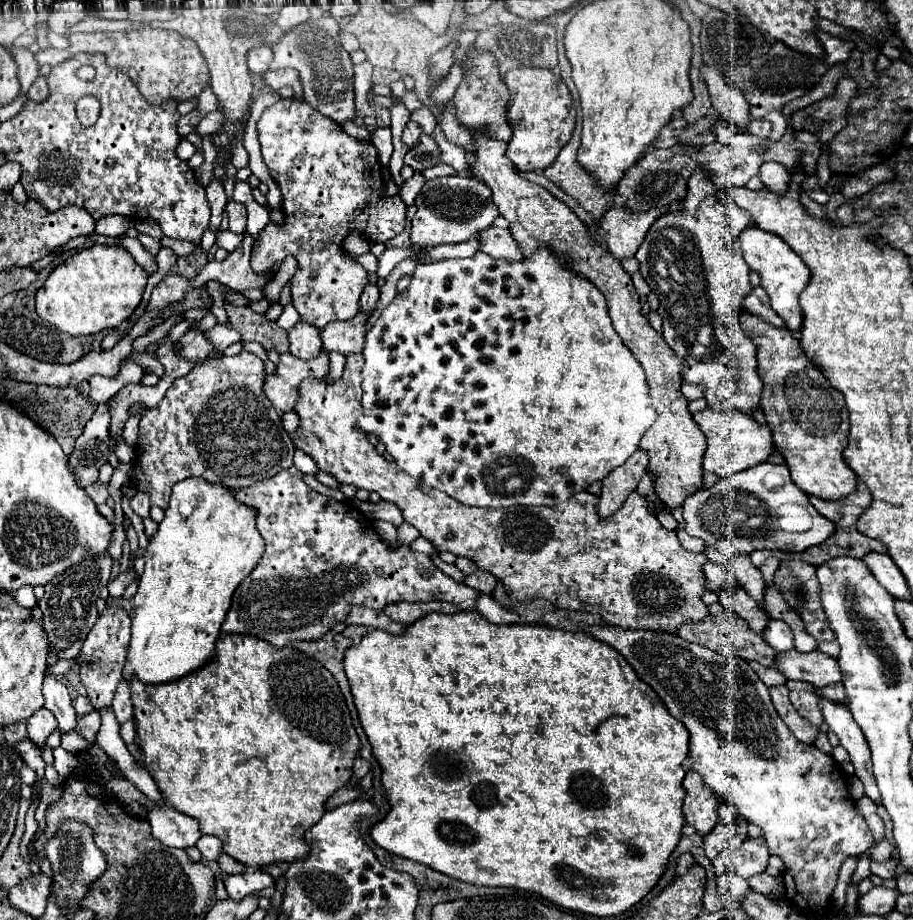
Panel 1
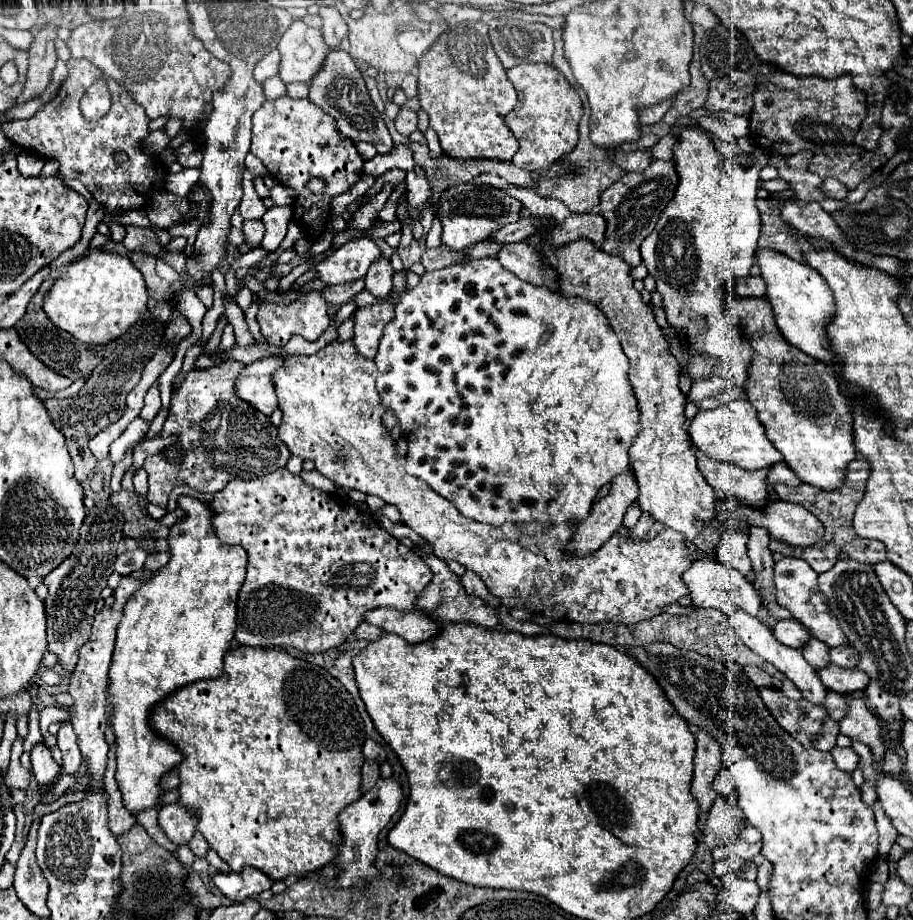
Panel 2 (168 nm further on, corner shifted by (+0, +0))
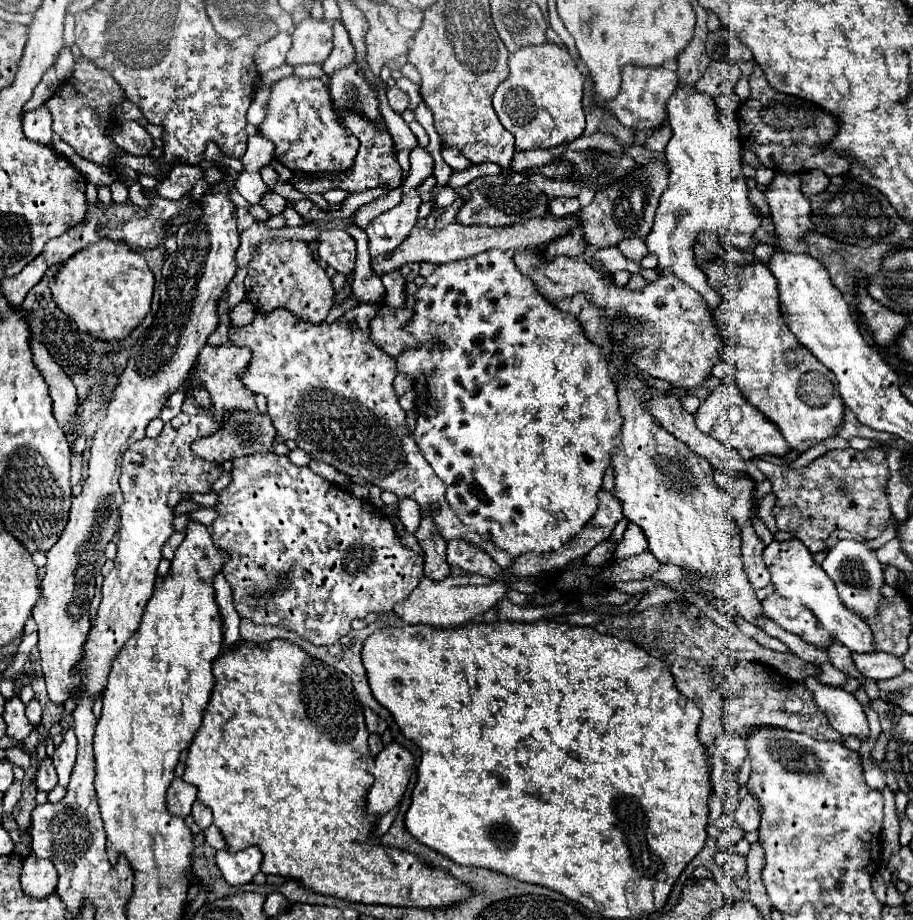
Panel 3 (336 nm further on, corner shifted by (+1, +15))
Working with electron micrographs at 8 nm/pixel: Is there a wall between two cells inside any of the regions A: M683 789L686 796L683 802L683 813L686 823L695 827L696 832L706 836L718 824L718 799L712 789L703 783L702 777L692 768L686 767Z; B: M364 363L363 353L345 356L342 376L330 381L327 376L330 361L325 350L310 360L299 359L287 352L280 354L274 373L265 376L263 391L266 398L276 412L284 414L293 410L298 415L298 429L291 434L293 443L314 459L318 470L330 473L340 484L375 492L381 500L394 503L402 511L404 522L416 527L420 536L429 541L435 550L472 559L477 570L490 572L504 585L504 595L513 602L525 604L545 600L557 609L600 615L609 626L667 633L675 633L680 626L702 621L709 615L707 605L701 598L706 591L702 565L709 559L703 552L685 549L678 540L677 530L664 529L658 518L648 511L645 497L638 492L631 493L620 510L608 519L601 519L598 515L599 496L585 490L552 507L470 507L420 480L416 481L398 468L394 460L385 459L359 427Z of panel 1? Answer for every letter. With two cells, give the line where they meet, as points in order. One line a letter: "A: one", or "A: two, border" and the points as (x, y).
A: one
B: two, border (326, 376), (310, 376), (304, 378), (299, 383), (293, 410)

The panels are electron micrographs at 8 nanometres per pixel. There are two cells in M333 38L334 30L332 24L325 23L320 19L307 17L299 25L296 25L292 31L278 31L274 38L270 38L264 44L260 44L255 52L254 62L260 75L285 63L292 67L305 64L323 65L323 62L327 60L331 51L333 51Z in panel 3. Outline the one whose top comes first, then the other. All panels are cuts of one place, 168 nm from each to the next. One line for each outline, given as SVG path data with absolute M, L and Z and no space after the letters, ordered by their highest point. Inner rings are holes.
M307 17L289 32L292 47L286 56L289 66L322 64L327 60L334 44L332 24Z
M278 31L274 38L257 47L254 62L260 75L286 63L286 56L292 47L292 39L288 31Z

